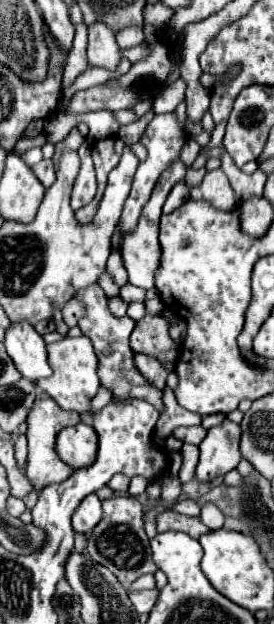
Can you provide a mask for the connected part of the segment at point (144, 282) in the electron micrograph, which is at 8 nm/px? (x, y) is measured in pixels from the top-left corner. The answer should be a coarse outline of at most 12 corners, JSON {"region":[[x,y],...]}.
{"region":[[176,158],[160,176],[140,224],[124,236],[128,282],[156,288],[158,220],[172,186],[184,180]]}

